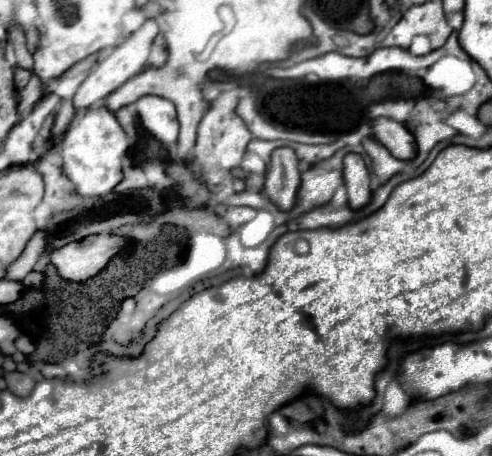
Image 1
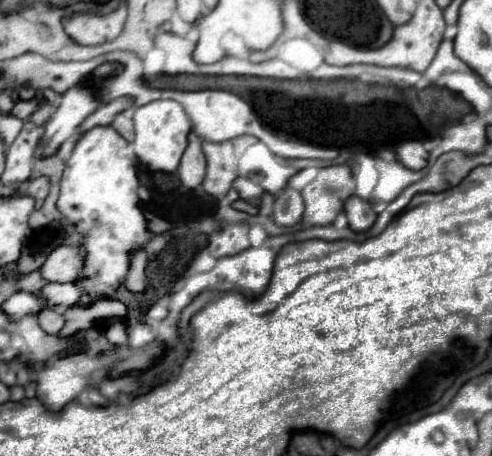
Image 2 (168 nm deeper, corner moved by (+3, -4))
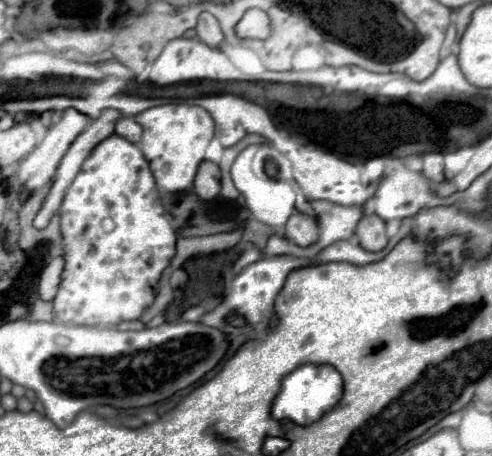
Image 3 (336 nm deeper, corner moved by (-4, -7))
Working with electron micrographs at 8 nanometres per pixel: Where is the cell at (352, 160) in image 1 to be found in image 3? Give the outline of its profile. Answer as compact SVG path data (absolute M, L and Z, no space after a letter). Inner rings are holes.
M370 215L370 217L362 217L356 229L356 237L358 243L366 249L366 251L382 251L388 245L388 237L386 237L386 225L378 215Z

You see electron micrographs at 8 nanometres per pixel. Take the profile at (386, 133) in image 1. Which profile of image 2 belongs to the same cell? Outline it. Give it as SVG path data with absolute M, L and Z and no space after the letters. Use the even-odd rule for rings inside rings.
M407 140L407 142L401 142L397 148L395 148L397 156L399 156L399 162L411 170L421 170L427 166L427 156L429 152L425 152L425 146L419 142L419 140Z

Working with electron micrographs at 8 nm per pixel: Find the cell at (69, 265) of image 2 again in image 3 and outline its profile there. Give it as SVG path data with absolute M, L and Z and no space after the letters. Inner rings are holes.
M54 257L42 271L40 275L40 283L38 283L38 293L44 301L52 301L56 291L58 291L58 283L60 283L60 275L64 269L64 259L62 257Z

